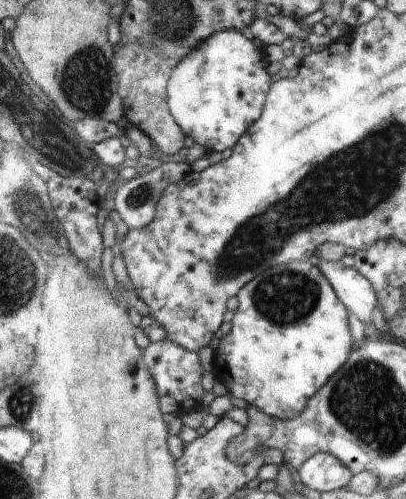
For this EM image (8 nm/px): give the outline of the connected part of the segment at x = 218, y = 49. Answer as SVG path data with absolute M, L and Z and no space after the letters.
M235 30L216 32L173 68L167 85L167 106L171 116L189 138L208 150L208 154L235 148L239 138L249 130L249 126L253 126L253 122L259 120L265 108L272 83L267 73L269 64L267 54L257 50L253 41L243 34Z

